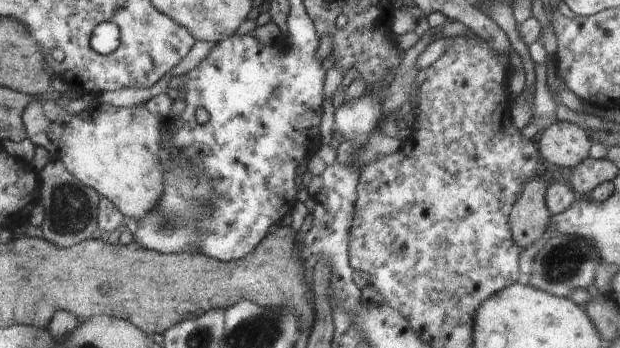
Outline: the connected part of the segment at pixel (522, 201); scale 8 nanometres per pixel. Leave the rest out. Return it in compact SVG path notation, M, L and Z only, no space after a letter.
M540 176L528 178L511 210L513 239L526 249L541 238L552 216L547 207L547 191L548 185Z

